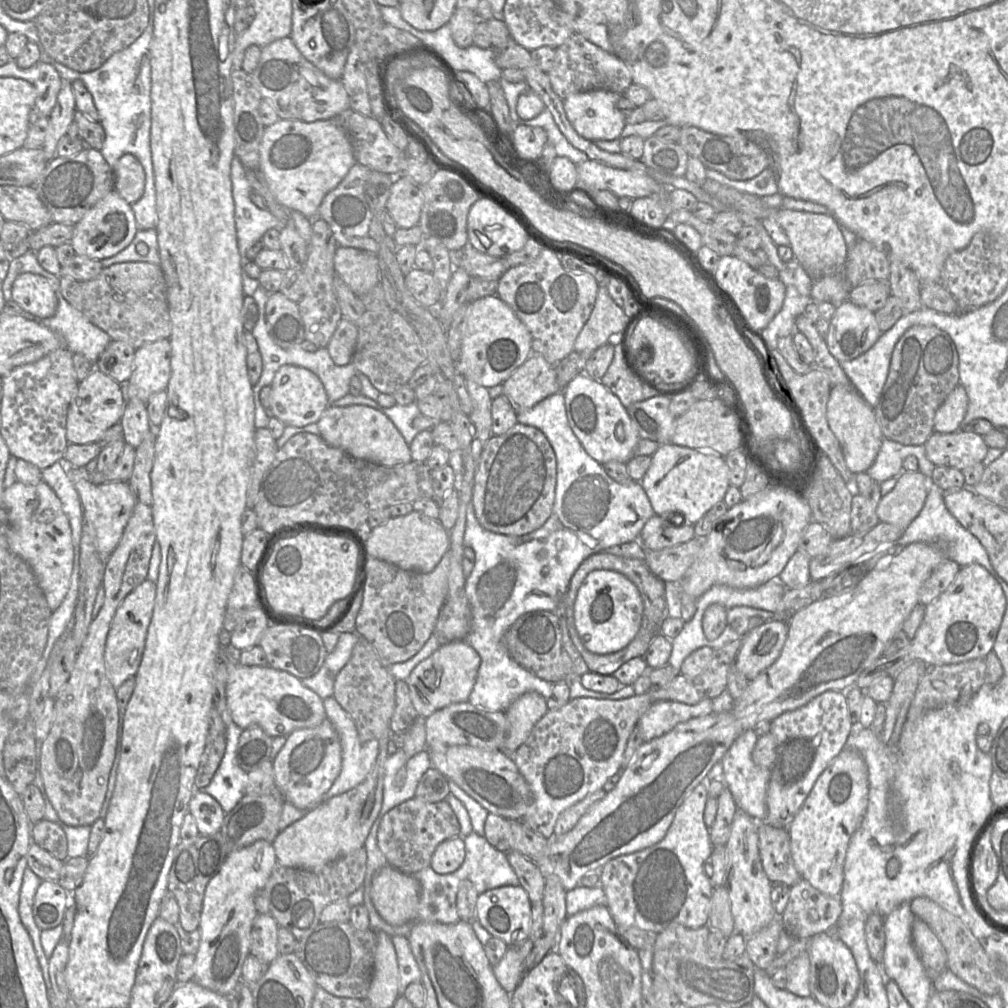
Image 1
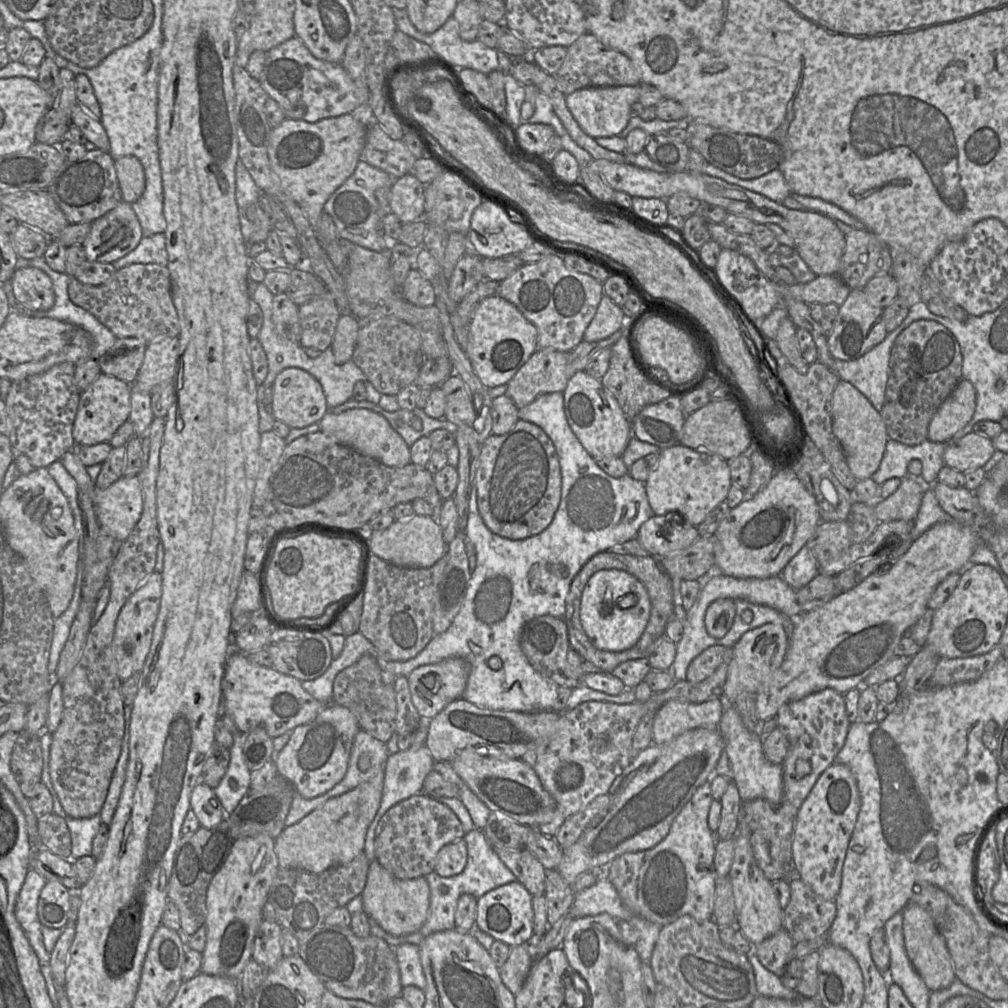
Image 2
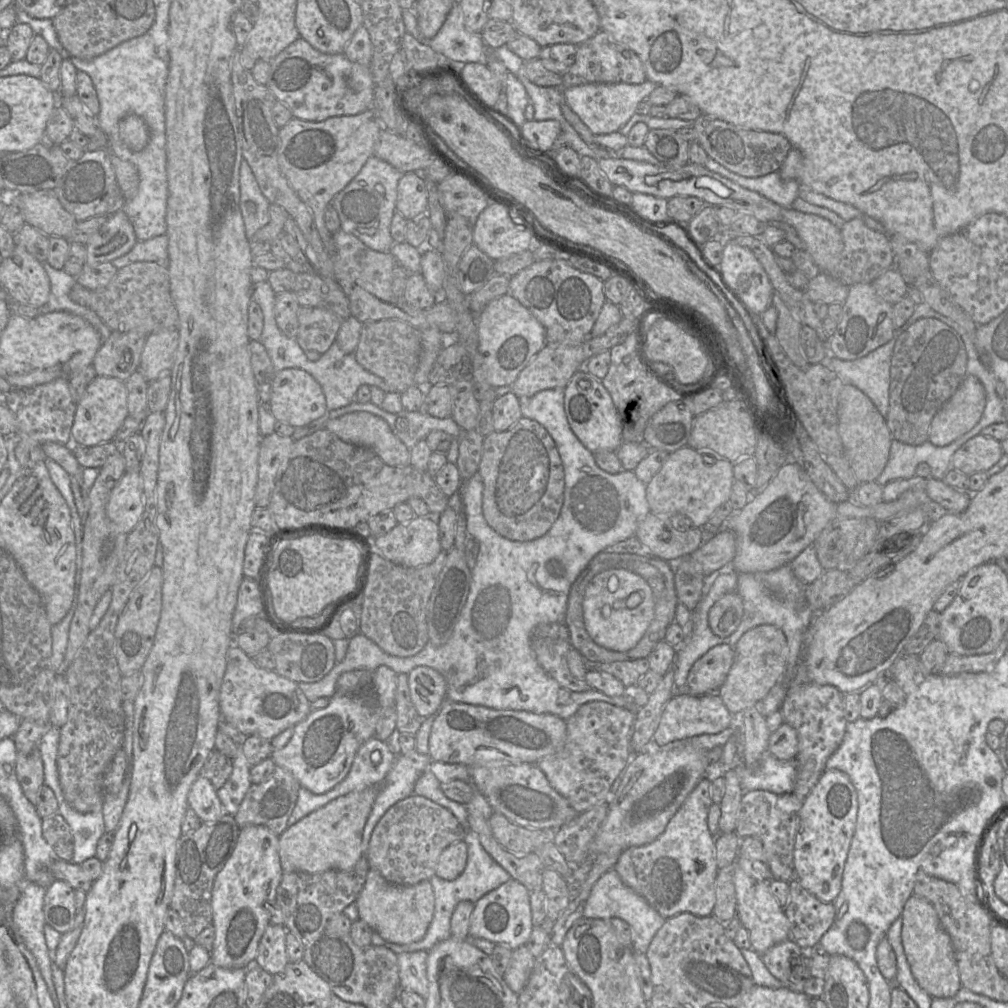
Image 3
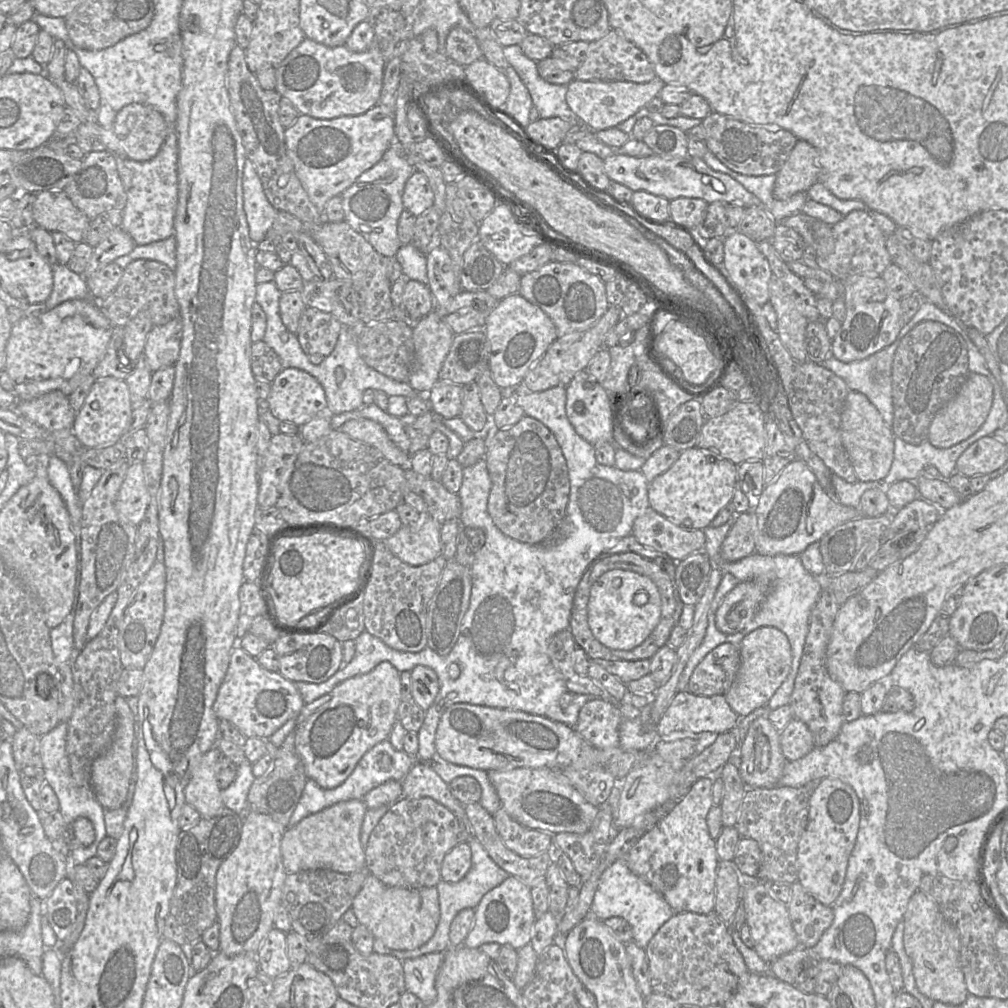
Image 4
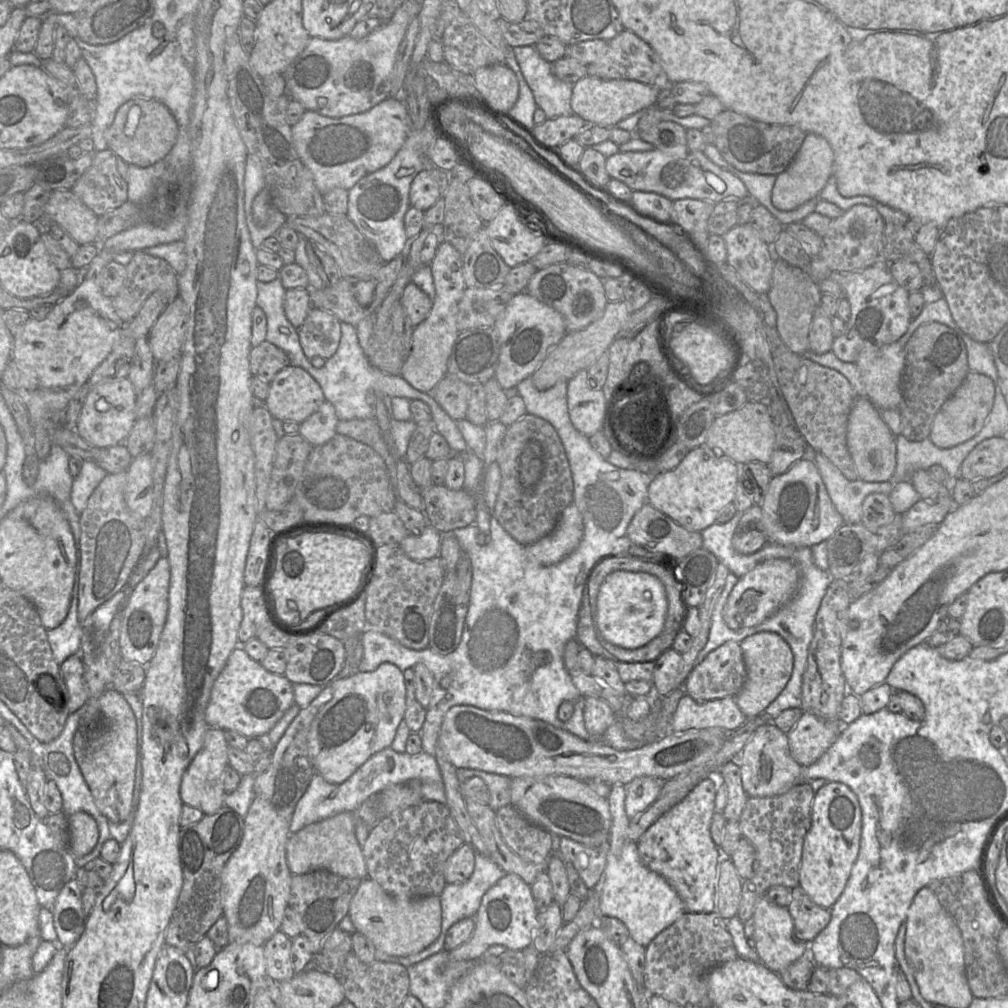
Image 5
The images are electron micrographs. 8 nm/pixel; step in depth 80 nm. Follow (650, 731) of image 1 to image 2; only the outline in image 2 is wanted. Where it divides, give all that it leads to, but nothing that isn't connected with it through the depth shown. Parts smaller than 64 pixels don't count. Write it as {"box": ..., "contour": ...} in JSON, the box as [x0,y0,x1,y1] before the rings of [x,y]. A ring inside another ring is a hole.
{"box":[652,698,723,745],"contour":[[[719,698],[703,703],[670,700],[661,706],[652,727],[652,743],[663,745],[686,731],[705,728],[718,730],[723,713]]]}

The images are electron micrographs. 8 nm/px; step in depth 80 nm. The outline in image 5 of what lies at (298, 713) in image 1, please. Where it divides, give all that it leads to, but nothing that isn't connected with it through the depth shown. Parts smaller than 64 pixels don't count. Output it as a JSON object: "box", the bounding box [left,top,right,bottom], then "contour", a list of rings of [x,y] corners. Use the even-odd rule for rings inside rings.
{"box":[205,649,295,738],"contour":[[[233,649],[215,680],[205,709],[210,727],[233,730],[246,738],[268,734],[284,713],[295,703],[293,684],[284,676],[267,671],[241,649]]]}

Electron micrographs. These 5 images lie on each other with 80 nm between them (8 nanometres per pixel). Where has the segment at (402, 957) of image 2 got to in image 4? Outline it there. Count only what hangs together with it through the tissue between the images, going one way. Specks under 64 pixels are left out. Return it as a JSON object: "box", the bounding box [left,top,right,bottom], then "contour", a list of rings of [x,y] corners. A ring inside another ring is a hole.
{"box":[401,952,444,1006],"contour":[[[433,952],[417,958],[401,960],[404,970],[406,991],[430,1006],[437,998],[435,979],[444,961],[444,952]]]}

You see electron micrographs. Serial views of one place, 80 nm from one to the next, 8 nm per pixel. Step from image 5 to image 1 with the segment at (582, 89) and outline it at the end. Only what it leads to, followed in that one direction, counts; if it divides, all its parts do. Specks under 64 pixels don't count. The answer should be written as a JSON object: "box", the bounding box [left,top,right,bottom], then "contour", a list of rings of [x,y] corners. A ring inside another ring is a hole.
{"box":[564,90,626,141],"contour":[[[590,90],[564,99],[564,110],[577,133],[591,141],[621,138],[626,116],[618,109],[622,93]]]}

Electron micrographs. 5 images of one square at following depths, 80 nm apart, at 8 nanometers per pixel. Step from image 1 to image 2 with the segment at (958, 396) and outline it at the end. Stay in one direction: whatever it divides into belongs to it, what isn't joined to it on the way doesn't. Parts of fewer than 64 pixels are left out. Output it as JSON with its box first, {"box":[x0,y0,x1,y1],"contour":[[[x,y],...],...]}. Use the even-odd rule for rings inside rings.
{"box":[928,379,976,441],"contour":[[[962,379],[934,414],[928,428],[928,440],[950,441],[973,417],[976,398],[973,384]]]}

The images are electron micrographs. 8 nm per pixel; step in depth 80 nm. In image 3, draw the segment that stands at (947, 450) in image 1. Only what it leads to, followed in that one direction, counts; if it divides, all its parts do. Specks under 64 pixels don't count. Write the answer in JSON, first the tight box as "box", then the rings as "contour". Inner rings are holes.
{"box":[951,434,1003,476],"contour":[[[979,434],[965,442],[953,454],[951,468],[967,476],[986,472],[1001,459],[1003,454],[1001,442]]]}

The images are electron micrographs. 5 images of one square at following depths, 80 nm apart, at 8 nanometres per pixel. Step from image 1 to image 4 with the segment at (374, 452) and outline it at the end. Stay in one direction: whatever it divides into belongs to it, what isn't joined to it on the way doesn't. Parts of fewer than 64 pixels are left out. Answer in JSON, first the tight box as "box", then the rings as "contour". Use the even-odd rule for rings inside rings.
{"box":[339,419,411,467],"contour":[[[370,419],[349,420],[339,430],[378,449],[392,464],[409,467],[411,458],[409,453],[398,448],[377,422]]]}

